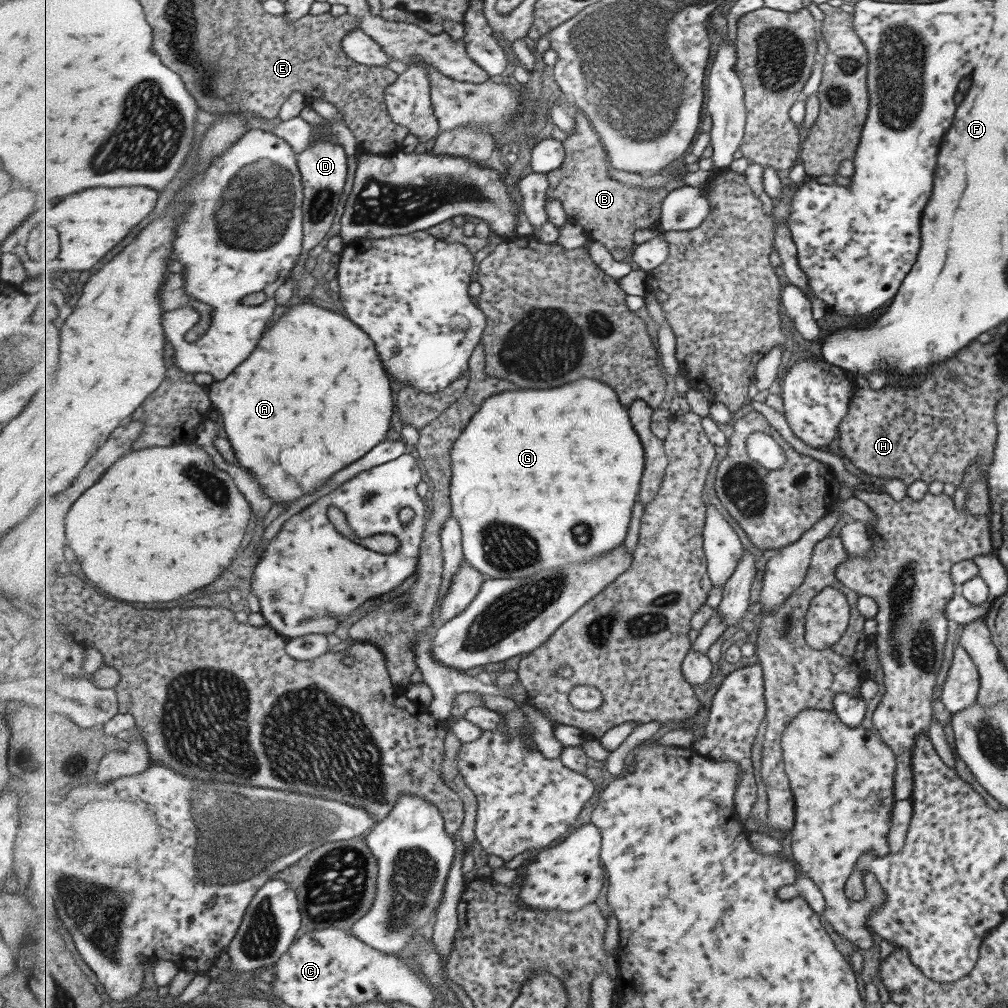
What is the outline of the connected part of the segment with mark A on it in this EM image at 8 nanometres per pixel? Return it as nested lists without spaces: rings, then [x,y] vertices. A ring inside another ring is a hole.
[[[307,302],[289,308],[285,314],[283,320],[269,328],[255,354],[239,365],[231,377],[209,386],[210,399],[222,415],[238,464],[265,486],[263,491],[274,504],[285,504],[284,508],[315,492],[339,470],[385,442],[395,406],[391,380],[375,348],[376,342],[358,323]]]

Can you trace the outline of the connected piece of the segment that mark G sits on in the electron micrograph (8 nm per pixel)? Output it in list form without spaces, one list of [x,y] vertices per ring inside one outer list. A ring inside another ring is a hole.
[[[593,378],[579,380],[575,384],[567,384],[567,386],[551,388],[551,390],[505,391],[490,396],[487,402],[483,403],[474,414],[461,436],[454,442],[451,458],[453,462],[450,488],[452,517],[455,517],[461,525],[465,559],[479,572],[493,579],[532,577],[543,570],[565,566],[565,564],[575,564],[575,562],[587,562],[591,558],[619,548],[627,538],[627,530],[629,530],[631,516],[633,516],[633,506],[637,502],[637,496],[641,490],[641,478],[643,478],[643,472],[646,469],[646,450],[642,438],[635,430],[628,407],[619,398],[614,387],[607,386],[607,384],[593,380]]]

